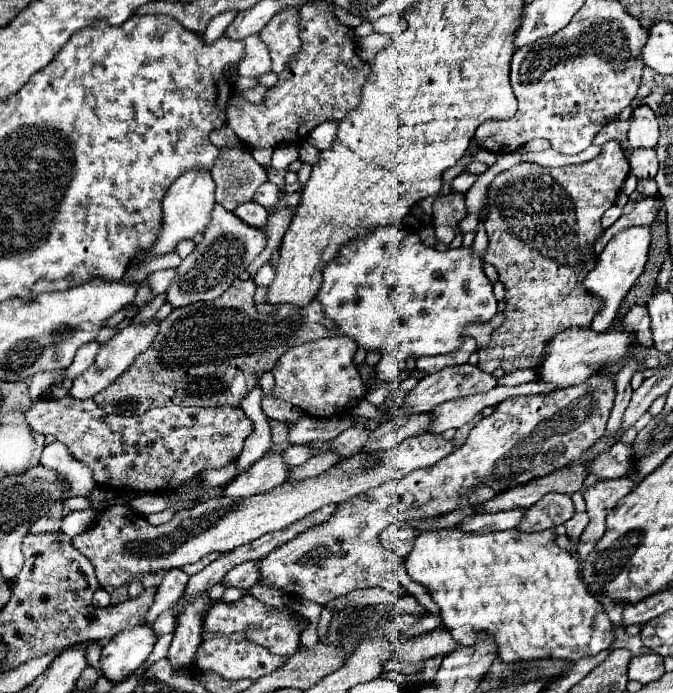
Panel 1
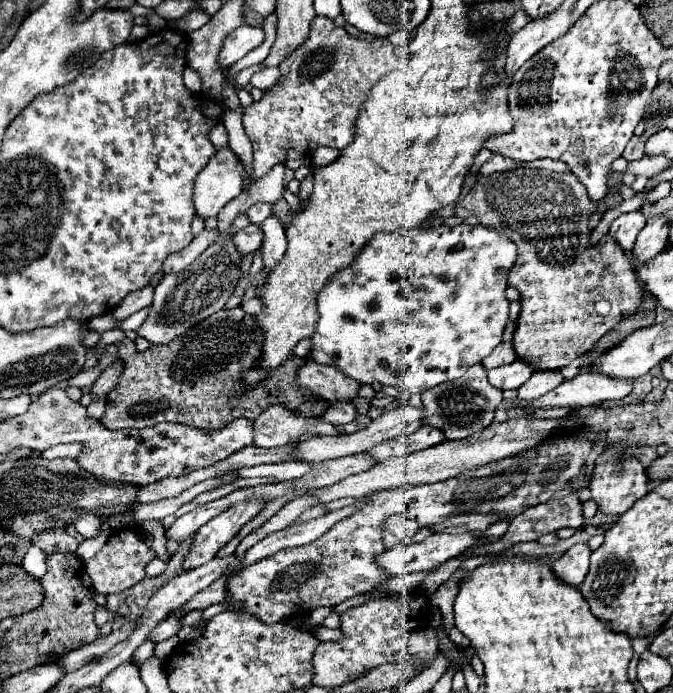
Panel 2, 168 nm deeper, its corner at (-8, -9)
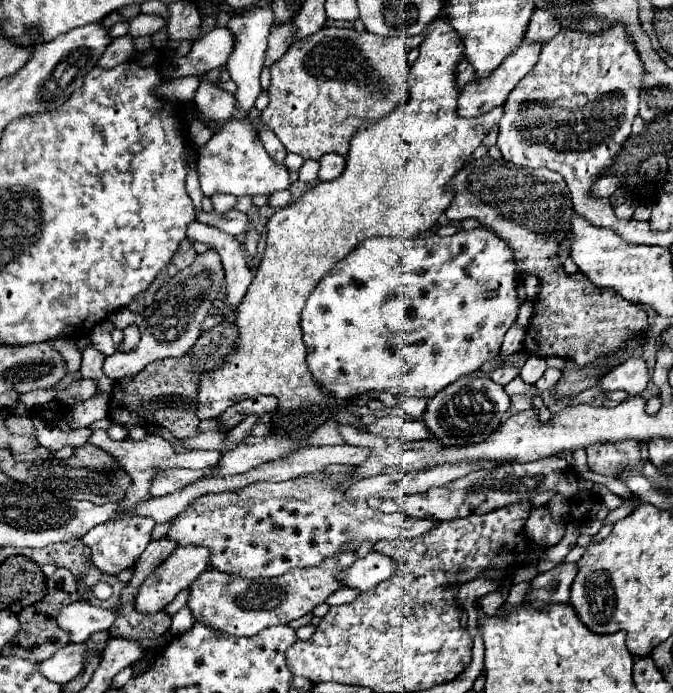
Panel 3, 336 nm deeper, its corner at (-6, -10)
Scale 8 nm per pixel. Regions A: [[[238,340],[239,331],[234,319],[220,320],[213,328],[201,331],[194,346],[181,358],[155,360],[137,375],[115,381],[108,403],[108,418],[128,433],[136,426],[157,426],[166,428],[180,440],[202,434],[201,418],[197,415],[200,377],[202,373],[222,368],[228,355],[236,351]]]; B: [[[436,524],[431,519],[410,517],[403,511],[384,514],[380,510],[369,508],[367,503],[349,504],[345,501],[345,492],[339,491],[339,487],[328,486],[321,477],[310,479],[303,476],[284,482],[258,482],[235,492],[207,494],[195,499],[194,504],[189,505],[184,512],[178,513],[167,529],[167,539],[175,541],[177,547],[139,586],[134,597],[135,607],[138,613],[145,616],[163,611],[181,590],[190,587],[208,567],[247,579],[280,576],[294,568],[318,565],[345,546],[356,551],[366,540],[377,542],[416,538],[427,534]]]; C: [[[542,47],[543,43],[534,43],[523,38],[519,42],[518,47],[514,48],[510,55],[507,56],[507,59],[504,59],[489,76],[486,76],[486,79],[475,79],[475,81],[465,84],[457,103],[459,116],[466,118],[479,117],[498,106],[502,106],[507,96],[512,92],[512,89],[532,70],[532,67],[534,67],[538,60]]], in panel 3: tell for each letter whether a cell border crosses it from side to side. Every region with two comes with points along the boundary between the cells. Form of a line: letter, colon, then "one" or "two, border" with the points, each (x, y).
A: one
B: two, border (177, 545), (198, 543), (206, 546), (210, 551), (209, 566)
C: one

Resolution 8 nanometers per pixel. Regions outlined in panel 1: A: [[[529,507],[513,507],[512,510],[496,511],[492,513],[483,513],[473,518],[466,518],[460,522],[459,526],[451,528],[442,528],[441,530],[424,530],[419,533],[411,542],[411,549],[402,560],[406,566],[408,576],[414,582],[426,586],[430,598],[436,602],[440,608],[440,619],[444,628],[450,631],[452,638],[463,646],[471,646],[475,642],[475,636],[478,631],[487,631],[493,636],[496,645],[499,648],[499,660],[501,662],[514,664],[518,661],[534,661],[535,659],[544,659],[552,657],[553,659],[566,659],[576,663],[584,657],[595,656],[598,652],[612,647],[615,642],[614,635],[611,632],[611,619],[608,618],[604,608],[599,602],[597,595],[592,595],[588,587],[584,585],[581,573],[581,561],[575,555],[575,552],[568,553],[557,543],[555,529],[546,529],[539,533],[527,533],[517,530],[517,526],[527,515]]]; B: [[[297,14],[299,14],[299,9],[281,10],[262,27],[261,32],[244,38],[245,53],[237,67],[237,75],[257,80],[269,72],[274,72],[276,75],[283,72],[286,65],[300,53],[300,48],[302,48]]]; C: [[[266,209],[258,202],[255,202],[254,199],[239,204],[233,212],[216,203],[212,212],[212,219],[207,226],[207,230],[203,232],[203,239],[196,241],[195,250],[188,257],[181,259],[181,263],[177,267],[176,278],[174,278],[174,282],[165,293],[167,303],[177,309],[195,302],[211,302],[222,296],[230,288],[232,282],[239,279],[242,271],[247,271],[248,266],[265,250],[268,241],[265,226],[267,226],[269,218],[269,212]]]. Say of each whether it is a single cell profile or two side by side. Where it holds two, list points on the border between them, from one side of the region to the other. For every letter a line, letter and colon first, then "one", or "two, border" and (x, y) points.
A: two, border (457, 526), (464, 531), (476, 533), (491, 532), (510, 527), (516, 528)
B: two, border (259, 33), (259, 37), (267, 48), (272, 71)
C: two, border (232, 212), (245, 223), (264, 229)

